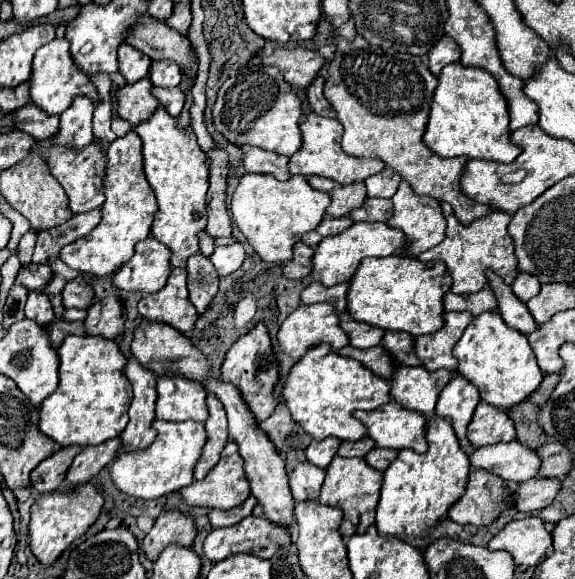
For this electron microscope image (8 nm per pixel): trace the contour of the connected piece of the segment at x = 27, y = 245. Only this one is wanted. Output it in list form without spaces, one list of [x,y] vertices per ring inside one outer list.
[[[26,233],[18,245],[18,257],[22,266],[27,266],[32,261],[32,255],[36,244],[35,233]]]

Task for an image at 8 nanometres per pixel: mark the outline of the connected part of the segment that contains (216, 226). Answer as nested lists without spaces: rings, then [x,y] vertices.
[[[220,148],[210,152],[209,188],[207,191],[206,234],[212,238],[228,238],[232,234],[232,222],[226,212],[226,174],[228,174],[228,154]]]

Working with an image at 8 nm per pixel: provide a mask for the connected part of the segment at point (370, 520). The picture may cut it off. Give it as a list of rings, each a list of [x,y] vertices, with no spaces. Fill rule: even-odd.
[[[342,456],[332,458],[330,466],[326,468],[326,480],[320,490],[320,504],[336,506],[344,512],[344,520],[340,524],[340,534],[344,538],[350,538],[352,534],[362,534],[368,530],[368,526],[374,524],[380,486],[382,486],[382,472],[368,466],[364,458],[342,458]]]

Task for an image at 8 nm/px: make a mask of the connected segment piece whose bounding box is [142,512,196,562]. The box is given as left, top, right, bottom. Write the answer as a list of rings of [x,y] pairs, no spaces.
[[[162,512],[142,542],[144,554],[150,562],[154,562],[162,554],[162,550],[170,544],[180,544],[190,548],[194,536],[196,530],[190,518],[182,516],[180,512]]]

